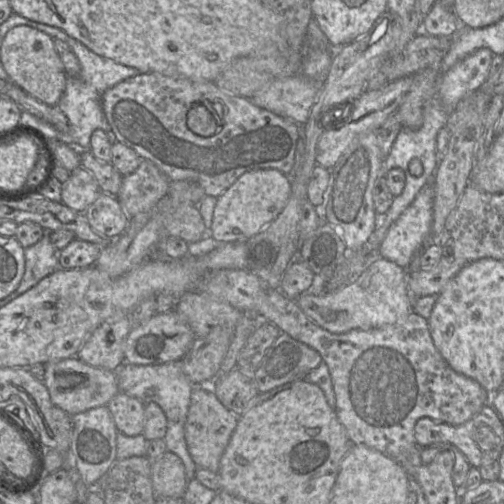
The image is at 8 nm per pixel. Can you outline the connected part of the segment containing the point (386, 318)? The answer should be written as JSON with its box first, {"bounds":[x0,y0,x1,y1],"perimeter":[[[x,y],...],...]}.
{"bounds":[294,257,412,334],"perimeter":[[[382,257],[377,258],[355,281],[340,290],[321,294],[303,293],[294,300],[311,321],[333,334],[394,324],[412,312],[407,297],[406,269]]]}

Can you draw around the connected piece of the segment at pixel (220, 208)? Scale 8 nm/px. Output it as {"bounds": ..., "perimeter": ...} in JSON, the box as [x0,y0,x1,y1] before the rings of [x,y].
{"bounds":[212,169,291,243],"perimeter":[[[253,169],[243,173],[215,204],[212,237],[220,243],[246,242],[270,224],[291,196],[290,176],[277,169]]]}

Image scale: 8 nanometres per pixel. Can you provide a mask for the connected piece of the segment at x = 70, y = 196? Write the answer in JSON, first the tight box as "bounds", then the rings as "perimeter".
{"bounds":[61,167,103,213],"perimeter":[[[79,167],[72,171],[68,180],[61,185],[61,202],[78,213],[84,213],[100,193],[103,192],[94,176]]]}

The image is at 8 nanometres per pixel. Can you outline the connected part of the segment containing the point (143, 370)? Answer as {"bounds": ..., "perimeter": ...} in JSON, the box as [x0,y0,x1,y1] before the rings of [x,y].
{"bounds":[116,361,197,483],"perimeter":[[[124,361],[116,370],[119,392],[135,397],[143,404],[156,403],[167,420],[166,434],[163,438],[167,451],[176,454],[183,462],[187,483],[195,477],[197,466],[191,459],[184,436],[184,425],[193,388],[184,375],[181,361],[164,364],[135,365]]]}

